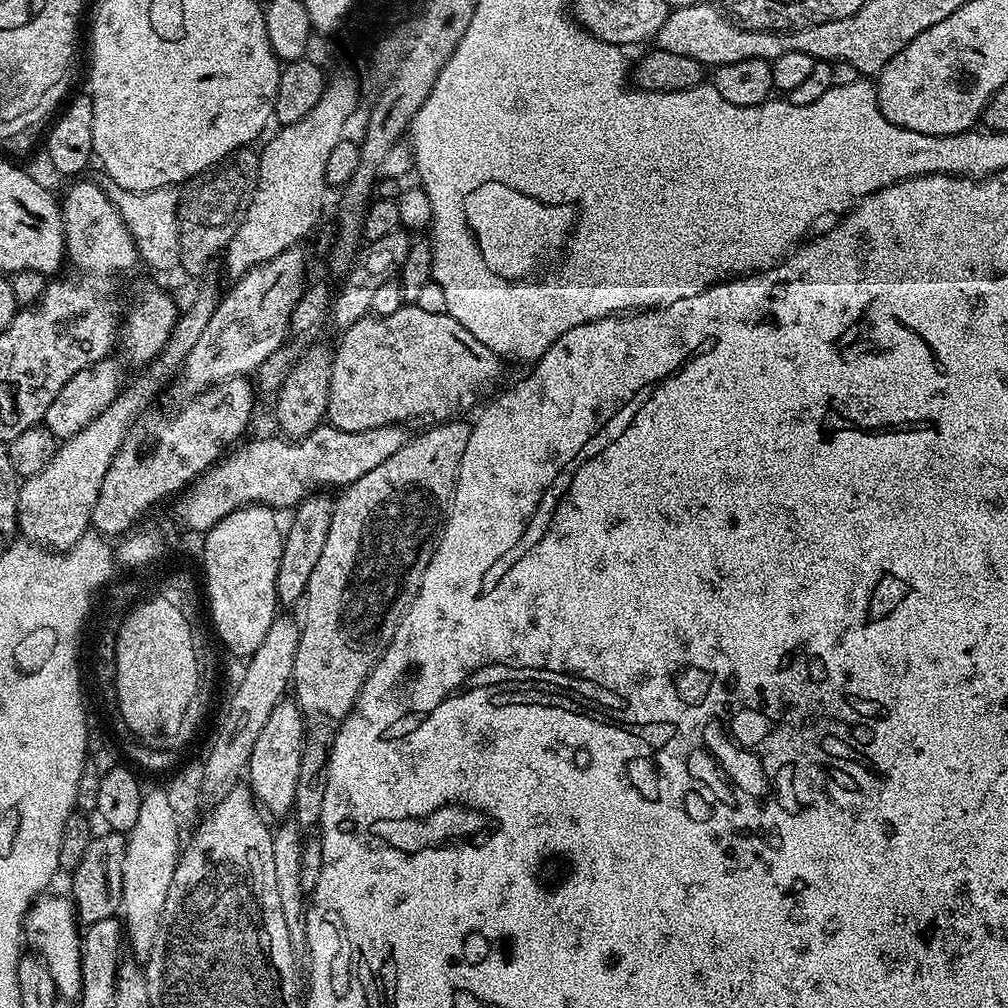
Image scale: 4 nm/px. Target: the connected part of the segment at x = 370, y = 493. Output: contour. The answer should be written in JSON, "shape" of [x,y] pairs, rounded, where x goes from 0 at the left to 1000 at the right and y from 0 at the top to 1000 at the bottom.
{"shape":[[[456,416],[433,419],[422,429],[414,433],[412,430],[399,446],[387,450],[379,462],[371,462],[367,470],[359,470],[359,474],[344,481],[332,493],[323,543],[319,545],[319,554],[315,554],[315,562],[312,562],[312,569],[308,569],[306,583],[300,592],[302,615],[296,645],[292,649],[292,693],[303,711],[322,710],[336,716],[345,709],[369,663],[389,638],[395,617],[409,600],[442,515],[442,505],[448,499],[448,489],[452,487],[452,471],[462,438],[466,438],[468,421]]]}

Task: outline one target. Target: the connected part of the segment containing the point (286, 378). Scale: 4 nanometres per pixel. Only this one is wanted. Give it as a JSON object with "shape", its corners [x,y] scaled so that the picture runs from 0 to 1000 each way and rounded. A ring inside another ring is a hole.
{"shape":[[[313,341],[311,345],[303,347],[301,353],[295,357],[294,362],[287,369],[281,370],[281,377],[272,390],[272,396],[274,396],[274,421],[285,436],[299,437],[322,420],[325,412],[330,352],[328,344]]]}

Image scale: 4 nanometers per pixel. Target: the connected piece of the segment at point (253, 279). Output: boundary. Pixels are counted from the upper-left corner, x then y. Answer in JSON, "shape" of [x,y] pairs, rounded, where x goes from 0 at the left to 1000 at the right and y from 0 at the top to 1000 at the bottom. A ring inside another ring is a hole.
{"shape":[[[297,245],[286,246],[280,252],[252,264],[237,275],[226,291],[217,295],[217,302],[204,327],[188,346],[179,365],[177,380],[184,394],[197,393],[221,377],[233,373],[245,374],[262,365],[278,345],[278,333],[287,332],[288,312],[301,292],[302,254]]]}

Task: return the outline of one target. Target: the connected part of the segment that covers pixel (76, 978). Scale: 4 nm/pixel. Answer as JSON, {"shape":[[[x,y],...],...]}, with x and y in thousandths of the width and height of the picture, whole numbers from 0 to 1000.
{"shape":[[[41,887],[32,894],[24,907],[24,929],[33,945],[44,951],[54,970],[57,985],[63,990],[78,989],[81,982],[81,958],[79,957],[79,934],[81,921],[75,912],[75,902],[68,890]]]}

